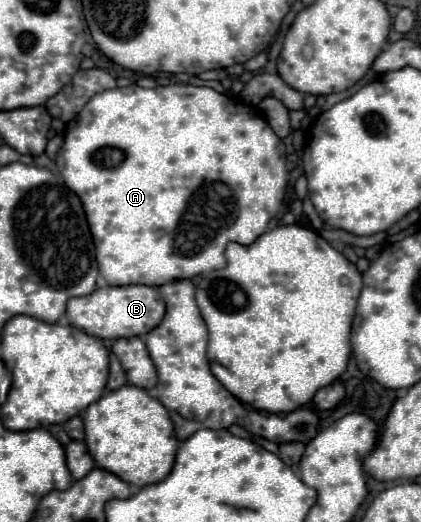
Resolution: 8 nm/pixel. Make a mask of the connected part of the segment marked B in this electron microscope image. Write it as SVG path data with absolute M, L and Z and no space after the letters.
M128 285L128 287L106 287L96 289L86 297L74 297L68 301L66 315L70 325L82 329L98 339L120 339L146 335L164 317L164 301L156 287Z

